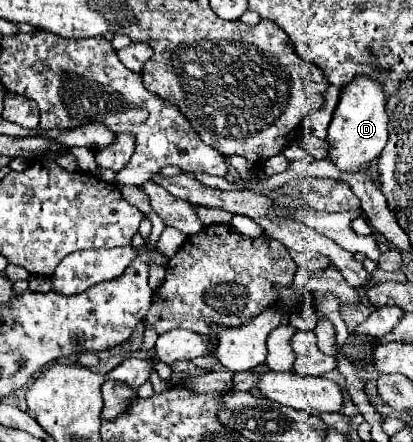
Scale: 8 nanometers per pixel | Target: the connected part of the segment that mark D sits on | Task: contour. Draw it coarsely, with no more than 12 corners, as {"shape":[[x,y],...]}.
{"shape":[[356,75],[328,127],[330,159],[358,171],[388,141],[386,93]]}

